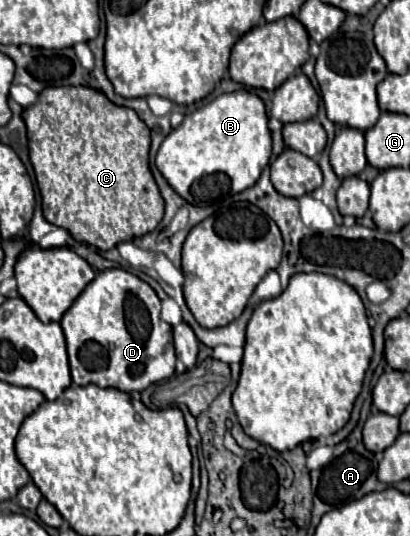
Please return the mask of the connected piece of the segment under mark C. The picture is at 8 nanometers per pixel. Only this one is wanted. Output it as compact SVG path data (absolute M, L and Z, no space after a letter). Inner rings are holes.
M47 87L39 93L39 99L35 105L23 109L23 121L27 125L27 135L29 135L29 159L33 163L33 171L35 171L35 179L37 179L37 187L39 187L39 193L41 193L41 201L43 201L43 217L57 225L57 227L63 227L71 233L71 237L75 241L81 241L81 243L89 243L93 245L95 249L99 251L107 251L107 249L113 249L117 243L121 241L131 241L135 237L143 237L145 233L153 231L159 221L163 219L163 197L159 195L159 189L155 185L155 179L149 171L149 129L147 125L139 119L139 115L129 109L129 107L119 107L115 103L111 103L101 91L95 91L91 87Z

